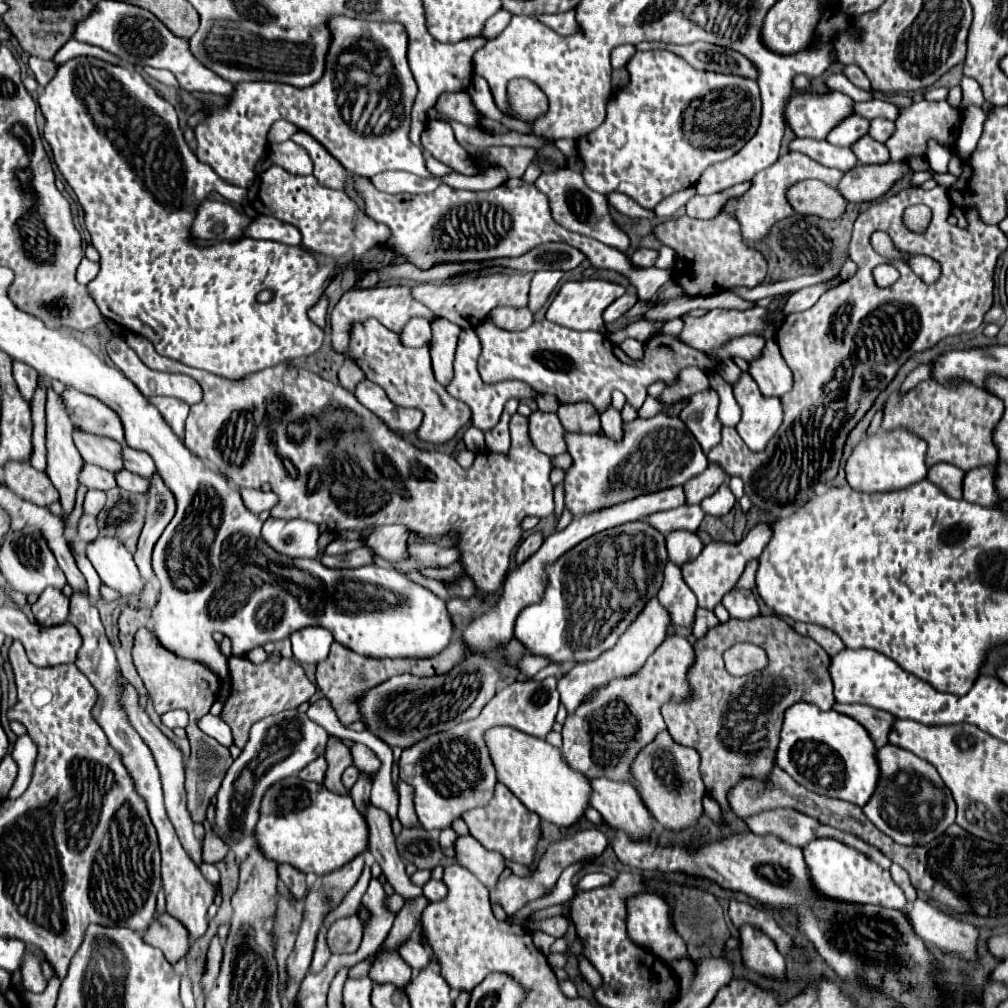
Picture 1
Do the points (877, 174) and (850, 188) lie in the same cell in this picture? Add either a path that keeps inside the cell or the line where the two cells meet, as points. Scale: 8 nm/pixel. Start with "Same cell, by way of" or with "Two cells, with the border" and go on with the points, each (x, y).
Same cell, by way of (863, 182)

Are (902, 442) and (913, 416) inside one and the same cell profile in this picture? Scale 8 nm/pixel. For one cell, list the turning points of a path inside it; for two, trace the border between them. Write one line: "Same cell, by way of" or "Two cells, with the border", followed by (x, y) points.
Two cells, with the border (882, 429), (884, 431), (903, 430), (926, 441), (928, 449), (925, 463), (928, 468)

